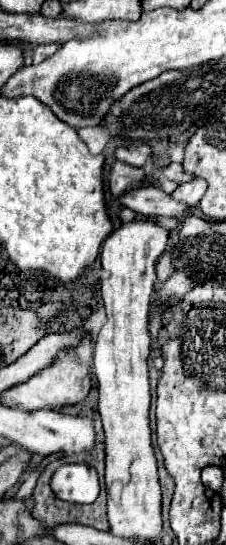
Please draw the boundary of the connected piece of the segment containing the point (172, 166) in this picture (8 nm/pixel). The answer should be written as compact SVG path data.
M169 163L169 165L163 169L163 175L165 175L167 179L175 181L177 184L185 183L193 178L190 174L183 171L181 163Z

